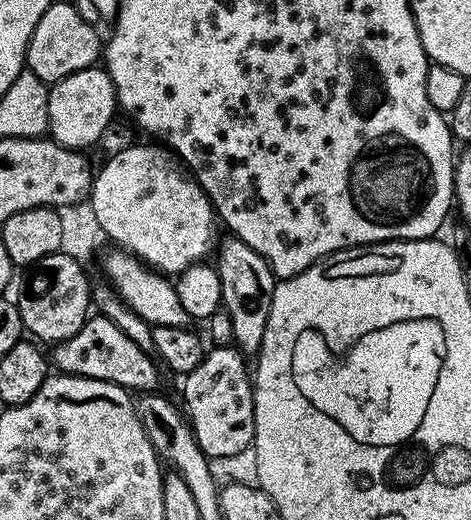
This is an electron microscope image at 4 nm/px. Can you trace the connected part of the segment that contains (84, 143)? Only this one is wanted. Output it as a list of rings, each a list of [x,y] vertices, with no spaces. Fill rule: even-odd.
[[[101,66],[81,69],[50,85],[48,94],[48,133],[54,142],[69,150],[87,150],[106,132],[118,111],[117,93],[109,71]]]

